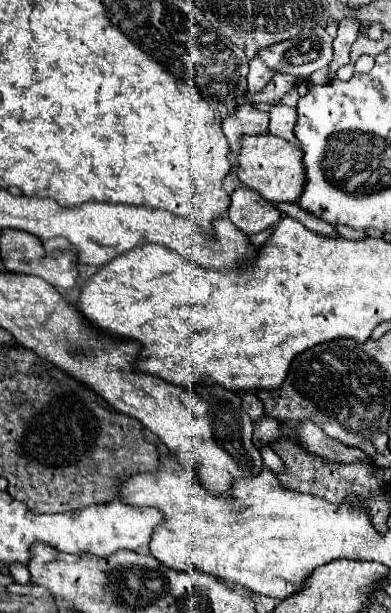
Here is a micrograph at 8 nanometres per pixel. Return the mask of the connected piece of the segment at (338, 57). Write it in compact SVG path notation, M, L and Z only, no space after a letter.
M341 21L339 23L339 31L337 31L337 37L333 41L333 49L335 49L335 55L333 55L333 61L329 63L329 69L331 69L331 79L335 79L335 73L341 65L349 63L349 49L353 45L353 41L359 37L359 23L357 21Z

